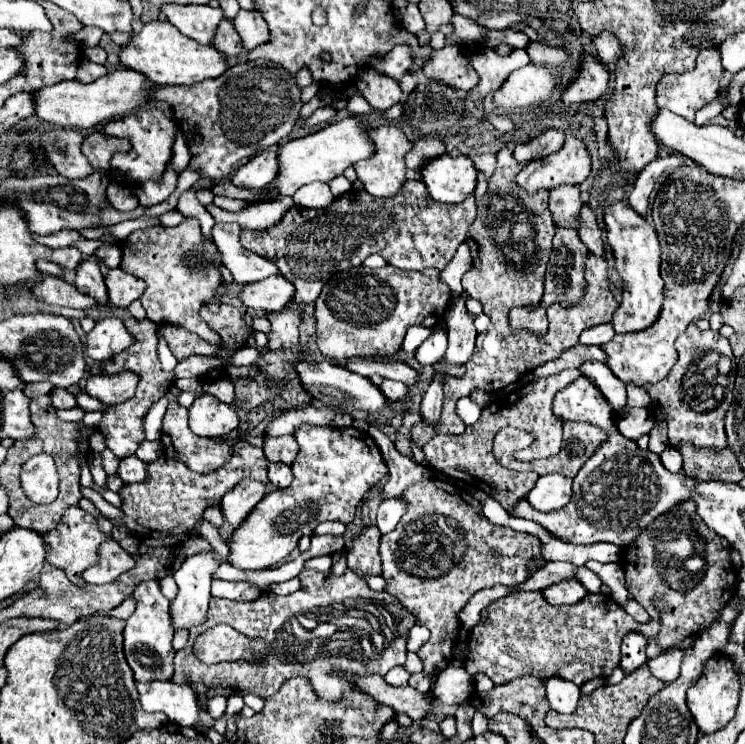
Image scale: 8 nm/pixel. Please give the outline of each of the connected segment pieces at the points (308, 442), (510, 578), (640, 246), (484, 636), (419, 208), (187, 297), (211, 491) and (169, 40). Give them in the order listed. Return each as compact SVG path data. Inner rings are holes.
M304 424L296 428L294 436L300 444L300 452L292 462L294 480L288 488L266 494L246 522L232 534L228 560L236 568L272 568L296 548L304 534L312 536L320 522L338 520L350 524L366 490L388 474L380 448L368 432L360 432L352 426L330 428Z
M422 480L414 486L410 486L404 494L408 500L408 512L398 522L396 530L382 536L380 542L380 556L382 556L382 576L388 582L386 592L392 592L412 614L418 616L418 624L426 626L432 636L430 640L416 652L420 660L424 662L424 672L432 676L432 682L436 676L448 666L452 648L456 646L456 628L460 628L460 620L456 618L456 612L470 600L470 596L482 588L506 584L516 586L522 584L528 578L528 560L538 558L538 566L542 566L540 560L540 542L532 534L516 532L506 526L492 524L484 514L480 504L474 496L454 490L454 486L446 480Z
M618 200L604 208L604 224L608 232L608 244L616 256L616 268L624 280L622 302L614 314L612 326L616 334L644 330L658 318L664 296L664 280L660 278L660 246L656 230L644 216L628 208L626 200Z
M518 592L506 598L498 598L482 610L478 624L470 630L470 656L468 662L464 662L464 668L472 676L486 674L494 680L494 684L506 684L518 676L528 674L540 680L546 680L550 676L562 676L582 686L592 678L610 676L610 672L620 662L620 642L632 630L642 632L650 640L658 634L658 620L652 620L650 624L638 624L608 594L590 594L574 606L552 606L548 604L548 600L544 600L544 594L540 592Z
M408 180L400 196L374 198L366 192L346 192L326 208L292 206L282 220L266 230L242 230L240 244L268 258L296 286L296 304L314 304L330 274L362 266L370 254L380 254L400 270L444 270L476 218L474 196L460 204L436 204L422 180Z
M186 218L176 228L146 228L132 232L122 244L122 264L120 268L136 278L146 282L146 292L140 302L146 310L146 316L162 326L174 324L186 328L200 338L218 344L220 338L210 338L210 328L200 316L200 308L208 304L218 288L222 286L220 254L216 252L214 240L206 240L202 236L200 224L196 218Z
M246 444L240 450L236 450L230 462L226 462L220 470L212 474L192 472L180 460L170 456L160 456L156 462L148 464L148 478L142 484L124 484L120 488L118 494L122 498L122 510L126 516L120 522L118 520L112 522L126 524L130 530L140 532L142 536L154 536L156 532L164 536L190 532L194 530L196 522L202 518L204 510L208 506L220 506L222 496L230 492L230 488L234 488L240 480L252 478L268 486L270 480L266 468L268 468L268 460L262 448L256 448L252 444Z
M154 20L144 24L140 34L136 34L122 48L120 60L124 66L146 74L158 86L198 84L202 80L222 76L228 70L228 62L222 52L218 52L214 46L202 46L196 40L182 36L182 32L168 20Z

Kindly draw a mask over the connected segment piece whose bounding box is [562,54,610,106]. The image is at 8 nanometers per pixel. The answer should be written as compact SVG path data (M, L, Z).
M586 54L584 68L580 76L562 92L562 102L566 106L594 102L606 94L608 84L610 84L610 74L604 68L604 64L596 62L590 54Z

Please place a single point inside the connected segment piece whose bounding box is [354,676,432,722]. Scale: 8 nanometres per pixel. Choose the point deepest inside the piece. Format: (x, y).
(414, 704)

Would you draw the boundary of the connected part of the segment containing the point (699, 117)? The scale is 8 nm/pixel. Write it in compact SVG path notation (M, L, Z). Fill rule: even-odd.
M720 96L716 98L716 100L712 100L710 104L706 104L698 114L696 114L696 120L694 120L694 124L696 126L704 126L708 120L712 120L714 116L718 116L720 112L722 112L722 100L720 100Z

